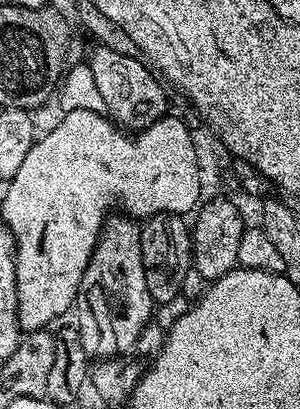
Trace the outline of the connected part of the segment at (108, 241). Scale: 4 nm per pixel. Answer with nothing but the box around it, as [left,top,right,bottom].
[74,214,154,357]

